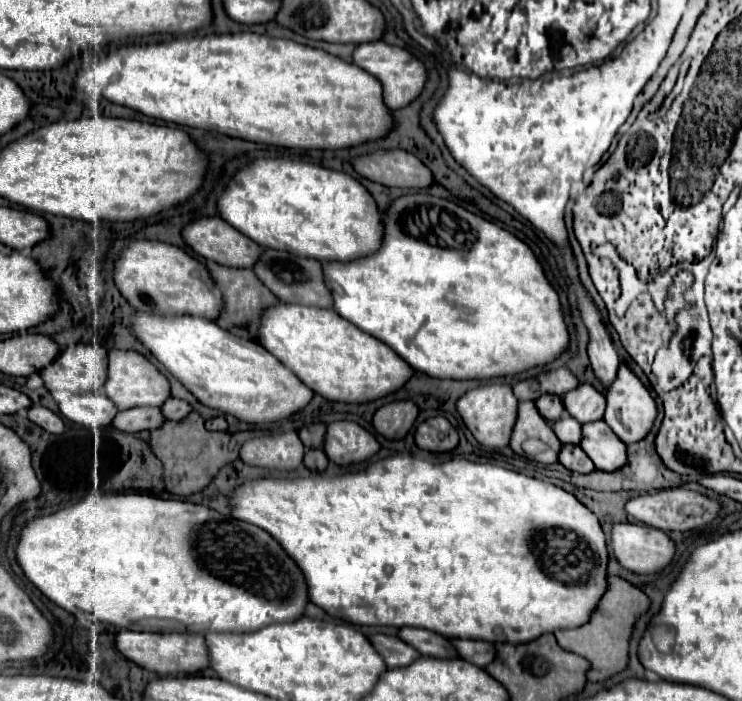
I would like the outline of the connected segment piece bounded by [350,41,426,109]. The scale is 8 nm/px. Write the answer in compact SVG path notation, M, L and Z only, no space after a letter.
M374 41L374 43L362 43L354 49L352 59L350 59L356 67L364 69L366 73L370 73L372 77L376 77L382 83L384 89L384 105L388 109L400 109L406 107L412 99L416 99L426 83L426 69L424 65L414 59L408 51L398 49L398 47L390 47L384 41Z

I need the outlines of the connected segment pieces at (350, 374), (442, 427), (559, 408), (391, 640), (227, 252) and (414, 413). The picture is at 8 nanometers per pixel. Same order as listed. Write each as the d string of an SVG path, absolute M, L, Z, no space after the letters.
M280 301L276 307L262 311L258 339L260 345L298 375L306 387L332 401L374 401L402 387L412 375L412 367L388 345L342 319L334 309L302 307Z
M430 417L416 427L416 445L426 451L450 451L458 445L456 429L444 417Z
M544 395L544 397L538 397L536 401L536 409L540 411L540 415L546 419L546 421L556 421L562 411L564 411L564 405L562 405L562 399L560 397L554 397L554 395Z
M376 633L376 635L370 635L368 637L370 643L374 645L374 649L378 651L378 655L384 659L384 663L388 667L400 667L400 665L408 665L414 661L414 657L418 659L420 653L406 645L404 641L400 641L398 637L388 637L388 635L382 635L382 633Z
M200 217L192 223L188 223L182 229L182 239L192 251L202 255L204 259L212 259L212 261L216 261L220 265L226 265L226 267L246 267L246 269L250 269L260 255L260 245L258 243L244 237L236 229L232 231L232 225L228 225L220 217Z
M410 399L392 401L374 413L372 425L378 433L382 433L388 439L402 439L414 425L416 417L418 417L418 407L414 401Z

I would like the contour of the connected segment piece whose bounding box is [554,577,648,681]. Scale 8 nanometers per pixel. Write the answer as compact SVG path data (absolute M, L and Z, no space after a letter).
M608 577L608 589L604 597L598 601L596 609L592 611L590 621L576 629L570 629L570 635L566 631L556 631L554 635L562 649L572 651L590 661L590 669L586 673L588 681L604 681L612 673L620 673L626 669L630 631L636 617L644 613L646 607L648 607L648 599L638 587L630 585L622 577Z

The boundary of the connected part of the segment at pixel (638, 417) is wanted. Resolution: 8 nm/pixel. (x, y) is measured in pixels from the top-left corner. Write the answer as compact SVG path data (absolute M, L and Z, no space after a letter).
M622 363L614 381L606 387L606 413L604 413L604 421L608 423L608 427L626 443L636 443L640 439L644 439L648 435L648 431L652 429L656 417L656 403L652 399L652 395L648 393L648 389L642 385L642 381Z

